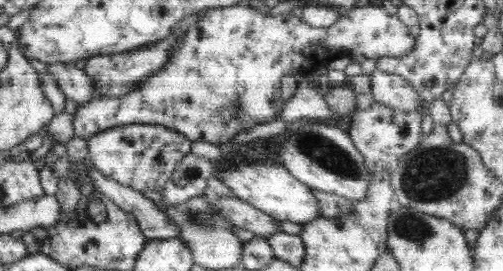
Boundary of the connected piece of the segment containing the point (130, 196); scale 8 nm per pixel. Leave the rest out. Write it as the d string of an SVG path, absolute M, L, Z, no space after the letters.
M84 161L88 176L99 192L113 200L121 209L136 217L145 240L179 238L179 226L157 204L133 188L105 177L92 161Z

